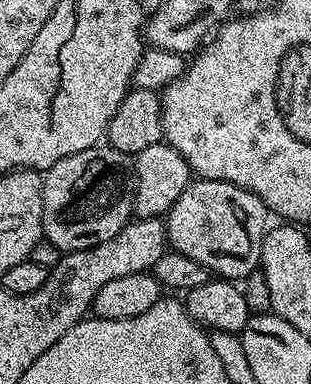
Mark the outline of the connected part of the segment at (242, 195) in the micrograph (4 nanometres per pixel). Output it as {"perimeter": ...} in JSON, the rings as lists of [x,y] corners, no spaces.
{"perimeter":[[[195,178],[164,216],[166,241],[184,257],[192,257],[196,265],[204,265],[211,276],[241,281],[248,273],[259,270],[262,242],[268,230],[266,218],[266,206],[256,193],[228,181]]]}

